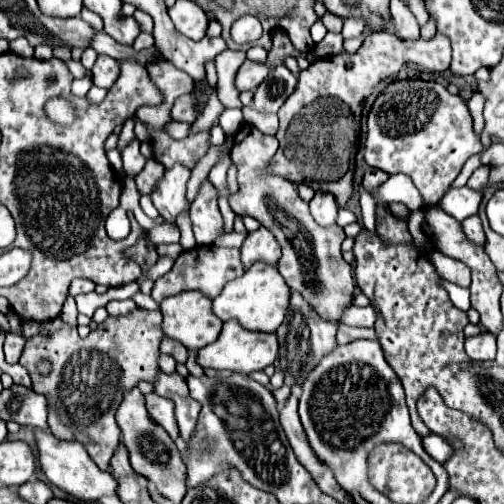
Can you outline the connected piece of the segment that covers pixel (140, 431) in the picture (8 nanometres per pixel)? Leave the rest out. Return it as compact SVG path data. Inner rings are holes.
M138 387L124 393L124 401L116 411L116 423L122 431L122 443L128 449L132 469L152 481L162 497L180 503L186 495L186 465L182 463L180 451L176 449L170 435L150 419L144 407L144 395Z

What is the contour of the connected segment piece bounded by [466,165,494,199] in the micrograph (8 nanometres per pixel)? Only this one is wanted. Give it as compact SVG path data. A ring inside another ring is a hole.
M482 165L482 167L478 167L474 173L472 173L472 177L468 179L468 187L474 187L474 189L478 189L478 191L484 191L484 199L492 193L492 189L494 189L494 185L490 185L490 181L488 181L488 167L486 165Z

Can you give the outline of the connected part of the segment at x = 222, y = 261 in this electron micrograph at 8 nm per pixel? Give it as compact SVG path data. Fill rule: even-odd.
M198 245L190 251L184 251L170 273L166 273L164 277L160 277L156 283L154 283L154 289L152 289L152 297L160 303L164 297L170 297L170 295L178 295L180 291L188 291L188 289L200 289L204 291L204 295L208 297L216 297L224 285L236 277L244 275L244 267L242 267L242 261L240 261L240 249L230 249L230 247L216 247L216 245Z

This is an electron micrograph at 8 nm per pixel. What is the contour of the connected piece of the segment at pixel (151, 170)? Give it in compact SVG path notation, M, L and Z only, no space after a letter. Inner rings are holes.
M150 159L146 163L146 167L142 169L142 173L136 177L136 187L140 191L140 195L150 195L152 189L156 187L156 183L162 179L162 173L164 173L164 167L158 165L158 161Z

